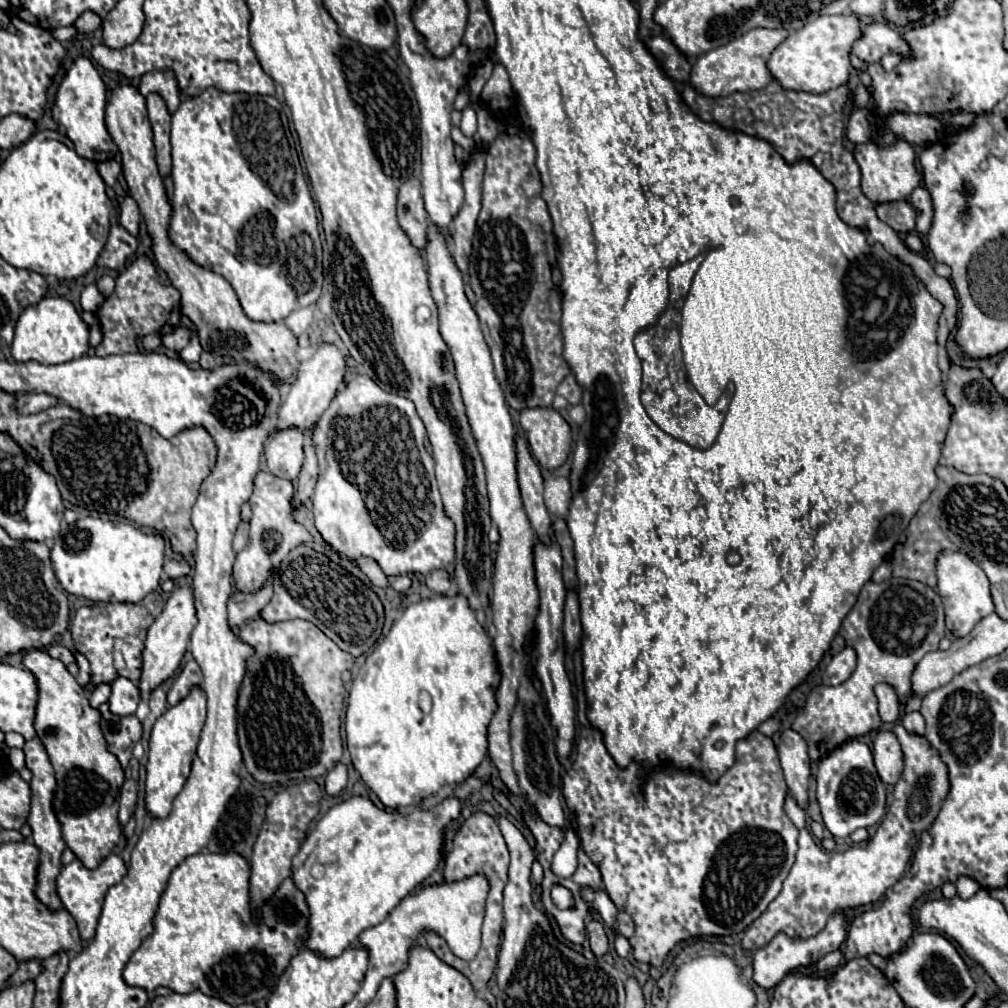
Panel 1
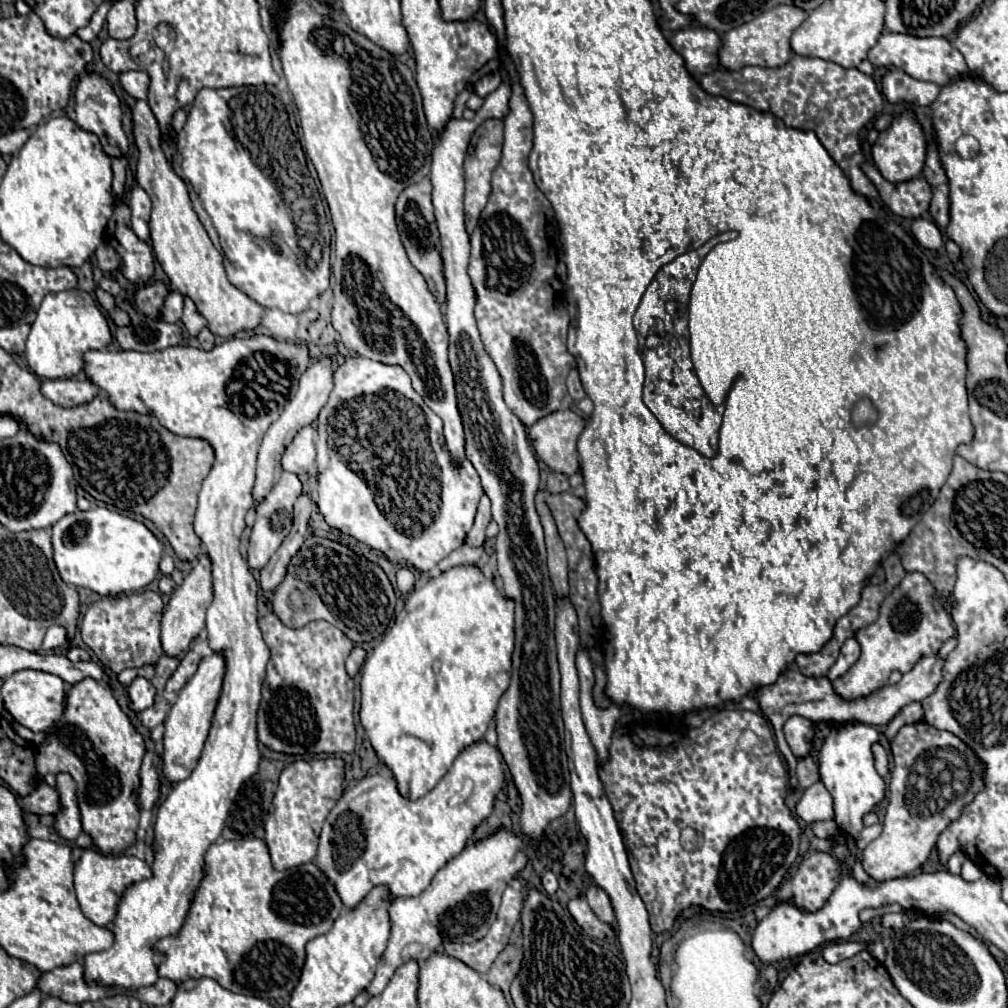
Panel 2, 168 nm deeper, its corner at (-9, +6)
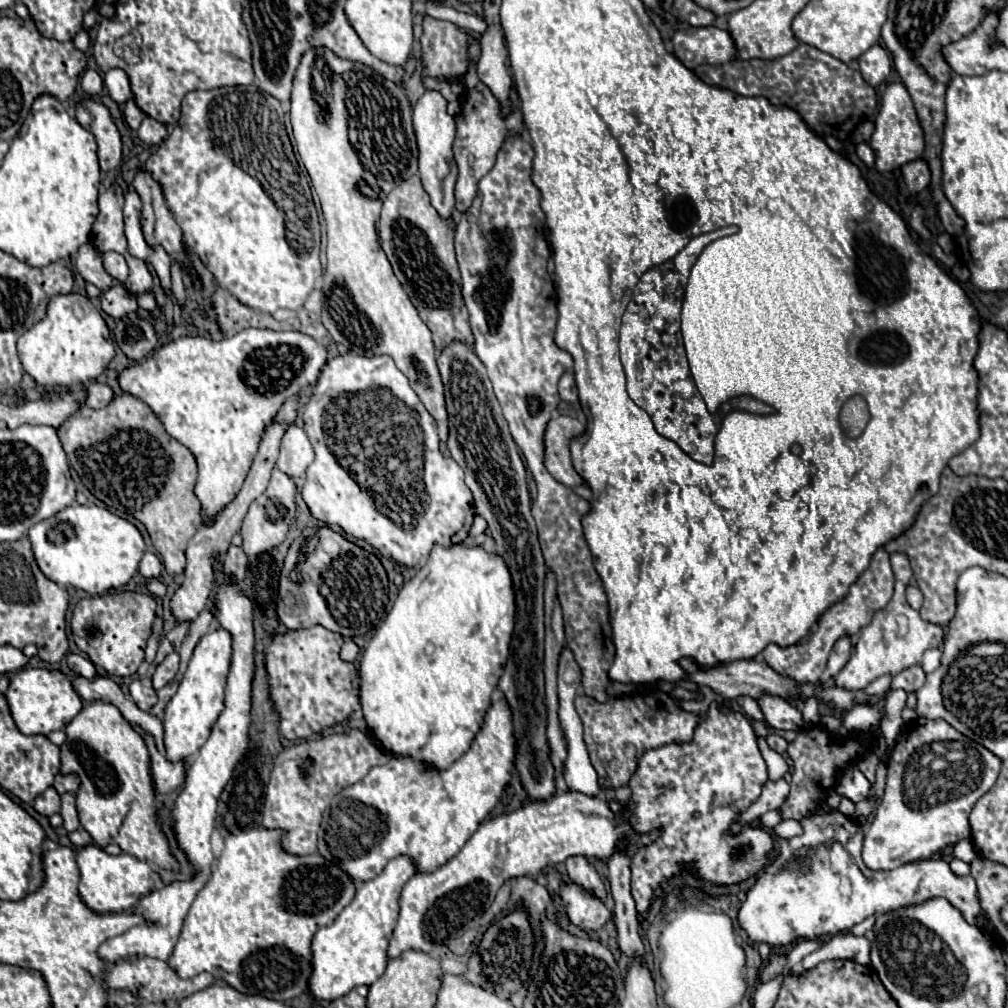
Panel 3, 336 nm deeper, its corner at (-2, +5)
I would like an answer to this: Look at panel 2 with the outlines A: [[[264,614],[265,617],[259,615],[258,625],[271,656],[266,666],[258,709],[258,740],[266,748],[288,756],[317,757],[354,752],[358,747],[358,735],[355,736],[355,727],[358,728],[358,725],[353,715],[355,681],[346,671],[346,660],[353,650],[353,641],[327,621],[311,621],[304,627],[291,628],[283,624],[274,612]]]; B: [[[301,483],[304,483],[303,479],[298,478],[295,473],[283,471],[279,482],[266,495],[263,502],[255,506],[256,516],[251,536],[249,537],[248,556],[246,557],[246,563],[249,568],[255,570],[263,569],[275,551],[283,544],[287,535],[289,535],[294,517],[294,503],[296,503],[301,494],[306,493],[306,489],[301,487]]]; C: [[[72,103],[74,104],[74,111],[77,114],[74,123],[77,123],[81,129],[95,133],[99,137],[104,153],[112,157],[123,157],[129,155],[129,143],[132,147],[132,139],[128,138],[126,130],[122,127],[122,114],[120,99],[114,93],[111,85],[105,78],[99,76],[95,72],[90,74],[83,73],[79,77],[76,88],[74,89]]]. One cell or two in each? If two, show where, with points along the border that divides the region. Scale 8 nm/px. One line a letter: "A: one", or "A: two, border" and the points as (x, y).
A: one
B: one
C: one

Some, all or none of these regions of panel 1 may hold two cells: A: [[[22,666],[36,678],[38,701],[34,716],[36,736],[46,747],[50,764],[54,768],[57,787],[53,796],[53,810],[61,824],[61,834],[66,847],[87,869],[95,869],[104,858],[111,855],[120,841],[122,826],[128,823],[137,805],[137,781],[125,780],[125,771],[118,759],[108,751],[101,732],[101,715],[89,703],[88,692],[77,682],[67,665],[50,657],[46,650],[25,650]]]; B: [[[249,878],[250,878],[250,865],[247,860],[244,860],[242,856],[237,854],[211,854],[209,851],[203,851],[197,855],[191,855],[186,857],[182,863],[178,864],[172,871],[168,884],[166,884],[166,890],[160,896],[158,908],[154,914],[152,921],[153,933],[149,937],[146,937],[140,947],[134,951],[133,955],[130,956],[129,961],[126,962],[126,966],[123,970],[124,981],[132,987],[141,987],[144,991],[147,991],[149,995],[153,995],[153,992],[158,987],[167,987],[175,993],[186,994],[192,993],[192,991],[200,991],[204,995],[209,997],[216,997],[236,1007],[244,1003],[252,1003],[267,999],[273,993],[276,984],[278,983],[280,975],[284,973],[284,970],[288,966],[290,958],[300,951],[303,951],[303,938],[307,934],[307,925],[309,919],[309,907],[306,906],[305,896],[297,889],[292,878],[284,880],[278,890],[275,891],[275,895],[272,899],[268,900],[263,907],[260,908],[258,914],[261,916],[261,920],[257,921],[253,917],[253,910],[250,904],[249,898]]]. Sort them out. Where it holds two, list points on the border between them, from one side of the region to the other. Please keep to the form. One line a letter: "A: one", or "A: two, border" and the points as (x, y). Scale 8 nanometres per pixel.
A: two, border (125, 780), (121, 784), (118, 796), (117, 821), (121, 826)
B: one

